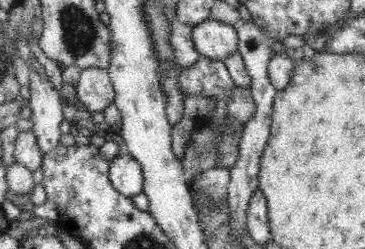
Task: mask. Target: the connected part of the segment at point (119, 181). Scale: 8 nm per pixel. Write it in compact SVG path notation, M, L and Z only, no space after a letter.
M119 155L109 165L109 178L117 192L133 197L143 192L143 170L132 155Z

